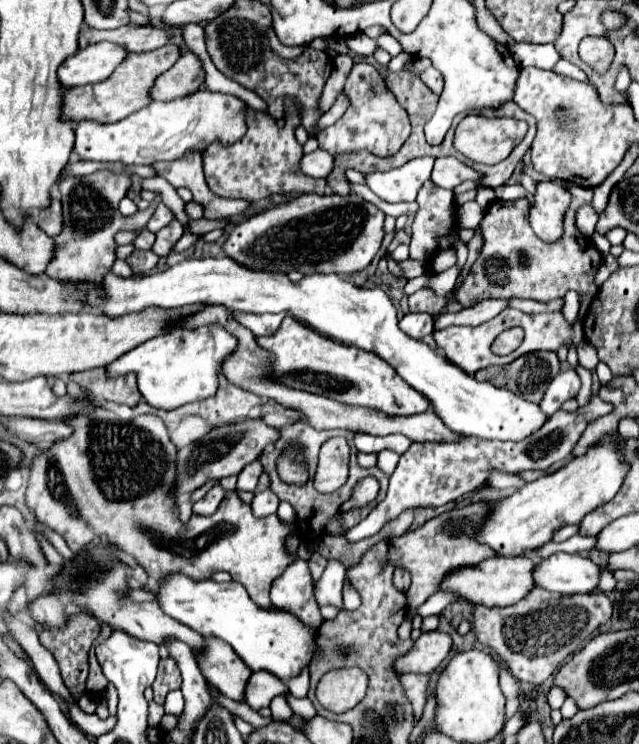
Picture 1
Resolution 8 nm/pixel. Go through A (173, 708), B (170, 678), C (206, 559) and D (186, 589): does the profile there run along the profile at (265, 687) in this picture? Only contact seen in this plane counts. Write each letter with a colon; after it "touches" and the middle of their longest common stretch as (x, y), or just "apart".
A: apart
B: apart
C: apart
D: touches (270, 672)

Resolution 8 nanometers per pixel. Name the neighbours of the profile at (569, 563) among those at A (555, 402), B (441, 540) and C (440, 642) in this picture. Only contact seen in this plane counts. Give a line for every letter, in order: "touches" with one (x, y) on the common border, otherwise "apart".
A: apart
B: apart
C: apart

